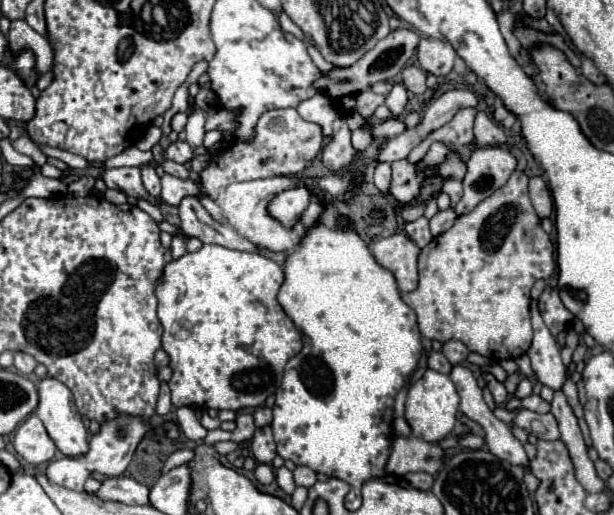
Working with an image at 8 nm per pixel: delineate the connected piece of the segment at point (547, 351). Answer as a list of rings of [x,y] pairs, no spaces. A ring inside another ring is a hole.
[[[532,301],[532,305],[530,305],[530,315],[532,315],[534,339],[532,339],[532,345],[526,355],[530,357],[532,371],[536,373],[538,381],[542,385],[550,387],[552,391],[560,391],[564,385],[564,379],[566,379],[566,367],[560,359],[560,349],[558,349],[552,333],[548,331],[548,327],[544,325],[536,301]]]

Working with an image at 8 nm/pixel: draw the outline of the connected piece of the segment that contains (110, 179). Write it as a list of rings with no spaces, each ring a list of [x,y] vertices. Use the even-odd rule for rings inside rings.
[[[122,167],[122,169],[106,169],[102,173],[104,183],[110,189],[124,191],[132,199],[146,199],[152,205],[158,205],[160,199],[152,197],[148,191],[144,191],[142,179],[140,179],[140,167]]]

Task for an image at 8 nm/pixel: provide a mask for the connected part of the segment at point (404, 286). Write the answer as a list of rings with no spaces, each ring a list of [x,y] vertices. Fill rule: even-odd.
[[[402,233],[390,235],[386,239],[378,239],[370,245],[372,255],[376,261],[394,273],[400,291],[414,291],[418,285],[418,271],[416,261],[420,249],[416,243]]]

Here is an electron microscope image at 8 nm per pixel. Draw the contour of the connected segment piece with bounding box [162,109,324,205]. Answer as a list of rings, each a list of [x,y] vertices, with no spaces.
[[[276,109],[268,111],[260,117],[256,135],[252,143],[246,141],[234,141],[232,147],[228,147],[224,153],[214,155],[208,163],[208,167],[200,173],[202,183],[194,183],[192,179],[182,181],[174,175],[162,177],[162,201],[168,205],[180,205],[180,201],[188,195],[198,195],[200,191],[216,199],[218,191],[224,189],[230,183],[236,181],[250,181],[250,179],[262,179],[262,177],[274,177],[274,175],[288,175],[288,173],[300,173],[308,165],[312,165],[314,157],[322,149],[324,135],[322,127],[318,123],[306,123],[296,109]]]

